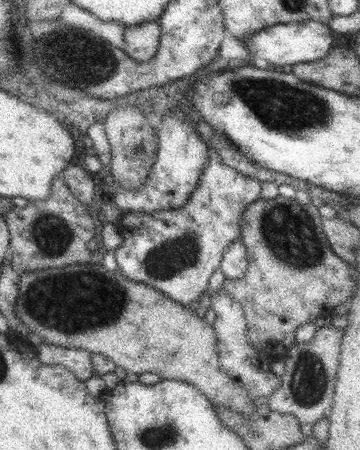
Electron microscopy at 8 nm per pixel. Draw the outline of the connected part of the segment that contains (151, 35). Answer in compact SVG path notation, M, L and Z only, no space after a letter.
M146 21L141 25L124 28L126 41L123 51L136 63L149 61L158 50L160 25L157 21Z

